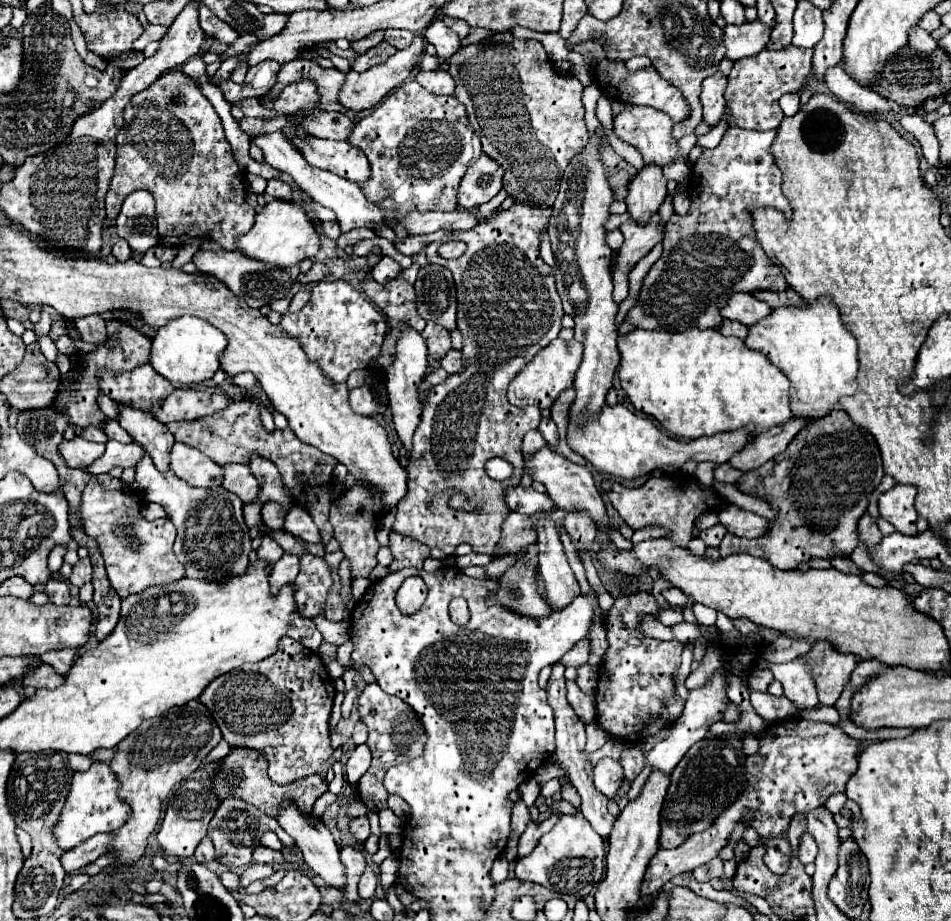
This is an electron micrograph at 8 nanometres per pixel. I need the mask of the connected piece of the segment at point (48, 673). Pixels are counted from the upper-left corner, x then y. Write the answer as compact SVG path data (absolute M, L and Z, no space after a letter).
M39 664L35 670L27 670L27 674L23 676L23 684L33 688L57 688L63 684L63 676L55 674L51 666Z

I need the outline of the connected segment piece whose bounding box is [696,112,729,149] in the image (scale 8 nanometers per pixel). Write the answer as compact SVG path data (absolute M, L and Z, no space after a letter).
M725 112L721 122L717 127L713 128L709 133L699 136L696 146L701 146L705 149L715 148L721 141L725 130L728 128L729 114Z

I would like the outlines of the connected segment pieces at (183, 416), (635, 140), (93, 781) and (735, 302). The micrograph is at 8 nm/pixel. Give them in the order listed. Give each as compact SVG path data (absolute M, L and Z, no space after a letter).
M173 390L161 406L155 406L151 410L153 418L157 418L163 424L175 422L175 420L197 420L203 416L209 416L217 410L223 410L229 404L229 398L225 394L209 394L201 390Z
M625 104L625 108L613 118L613 132L619 140L635 146L641 154L645 164L653 162L657 166L665 166L669 162L673 162L677 158L677 140L671 136L671 128L673 122L667 114L649 108L649 106L633 106L633 104Z
M93 762L89 770L73 774L71 790L63 806L63 814L59 816L59 826L55 826L53 830L55 840L59 842L59 850L67 852L99 832L111 832L125 824L131 810L125 802L117 798L117 788L119 780L105 762Z
M733 294L731 302L727 302L727 306L723 306L723 310L719 310L719 314L723 314L723 318L743 322L745 326L751 326L757 320L769 316L769 312L771 312L771 308L765 302L759 302L753 294Z

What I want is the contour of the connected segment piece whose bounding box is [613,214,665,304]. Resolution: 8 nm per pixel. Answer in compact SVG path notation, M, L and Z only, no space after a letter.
M653 214L645 224L639 224L633 218L625 220L621 224L621 232L625 236L625 242L623 242L621 250L617 252L615 272L613 272L613 284L615 284L613 300L617 304L621 304L627 298L627 290L629 290L627 274L645 254L649 254L653 250L655 244L659 244L663 240L665 228L661 226L659 214Z

